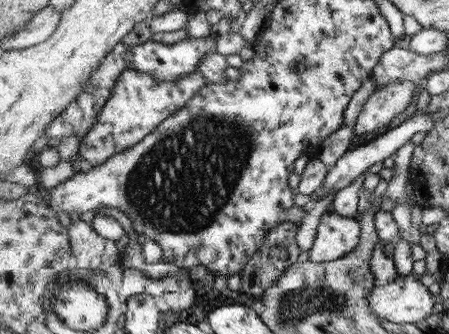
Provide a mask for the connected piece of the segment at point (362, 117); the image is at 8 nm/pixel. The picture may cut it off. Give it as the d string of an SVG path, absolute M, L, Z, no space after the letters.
M390 81L378 87L355 120L355 134L377 135L384 124L388 126L400 112L412 106L414 94L416 83L412 81Z

